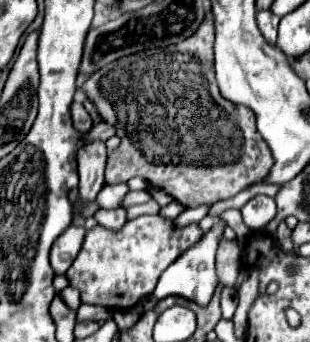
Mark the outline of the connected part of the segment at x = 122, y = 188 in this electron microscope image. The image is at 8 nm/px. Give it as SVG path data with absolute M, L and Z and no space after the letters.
M106 184L102 190L100 190L100 194L98 194L98 204L102 206L102 208L120 208L122 206L122 200L124 200L124 196L130 192L130 188L128 188L128 184Z

